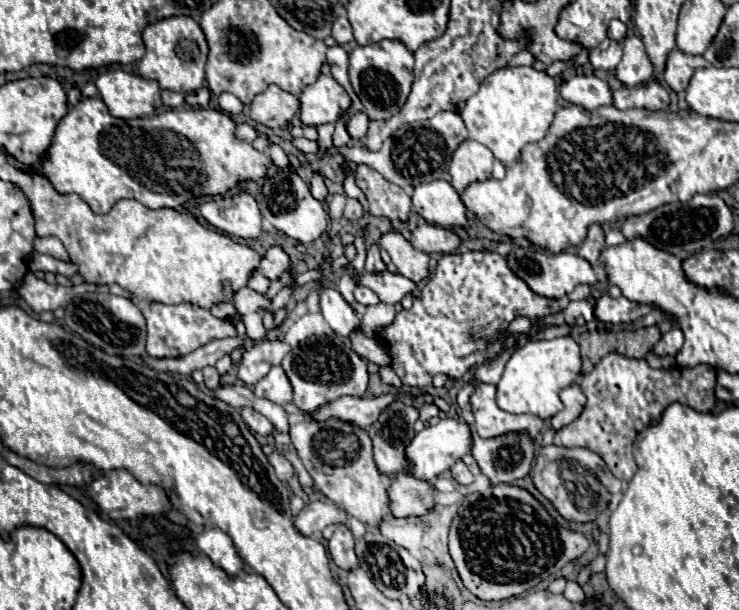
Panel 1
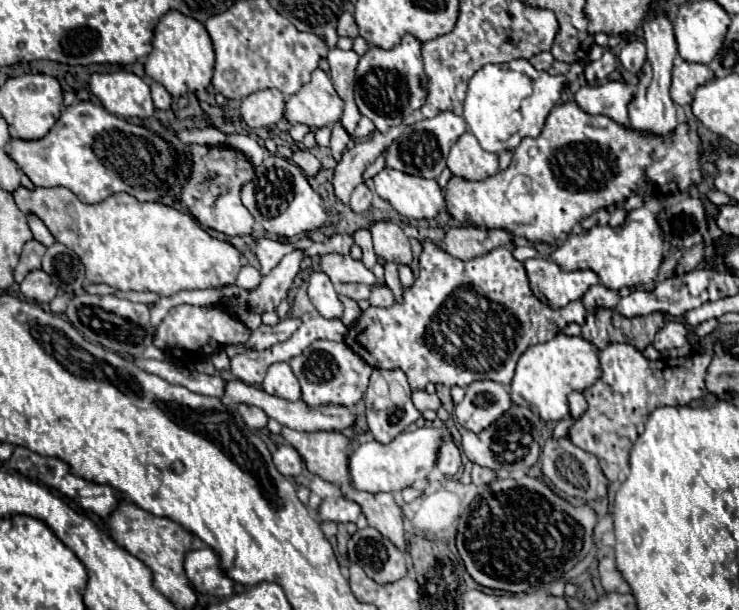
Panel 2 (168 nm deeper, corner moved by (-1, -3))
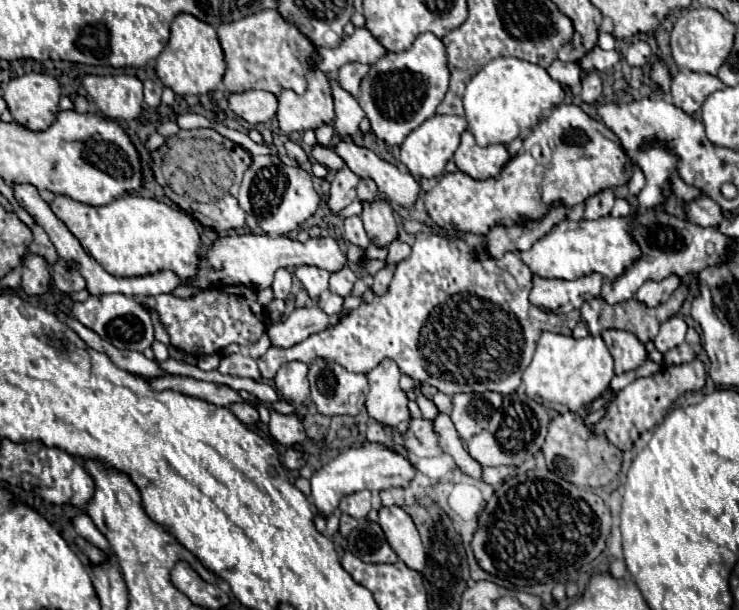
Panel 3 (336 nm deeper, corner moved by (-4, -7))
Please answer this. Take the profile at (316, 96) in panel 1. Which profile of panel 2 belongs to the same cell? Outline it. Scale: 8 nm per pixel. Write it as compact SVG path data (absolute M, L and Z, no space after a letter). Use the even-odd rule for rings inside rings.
M316 69L312 81L286 101L284 117L290 125L306 123L312 129L332 125L342 117L342 99L332 87L328 73Z

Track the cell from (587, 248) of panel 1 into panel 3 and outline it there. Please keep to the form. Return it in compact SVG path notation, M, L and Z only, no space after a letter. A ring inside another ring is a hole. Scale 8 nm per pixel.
M611 189L601 191L601 193L593 195L593 197L589 197L585 201L585 217L587 219L607 217L611 213L611 209L613 209L613 201L615 201L615 197L613 197L613 191Z

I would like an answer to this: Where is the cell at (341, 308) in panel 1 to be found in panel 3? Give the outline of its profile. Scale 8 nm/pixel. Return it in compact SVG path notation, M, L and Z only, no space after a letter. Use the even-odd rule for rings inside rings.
M303 265L303 267L295 269L295 275L299 277L299 281L303 283L303 287L307 289L307 293L313 301L317 301L321 297L321 293L329 291L329 271L325 271L325 269Z

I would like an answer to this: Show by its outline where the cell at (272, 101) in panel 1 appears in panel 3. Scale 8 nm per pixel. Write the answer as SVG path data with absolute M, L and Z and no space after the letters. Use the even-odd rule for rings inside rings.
M245 91L229 95L231 111L251 125L267 125L277 115L277 97L269 91Z

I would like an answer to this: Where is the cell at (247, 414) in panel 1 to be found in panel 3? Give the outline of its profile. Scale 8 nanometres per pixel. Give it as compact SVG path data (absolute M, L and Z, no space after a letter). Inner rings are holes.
M233 403L229 407L245 425L255 425L259 421L259 413L255 407L251 407L249 403Z

